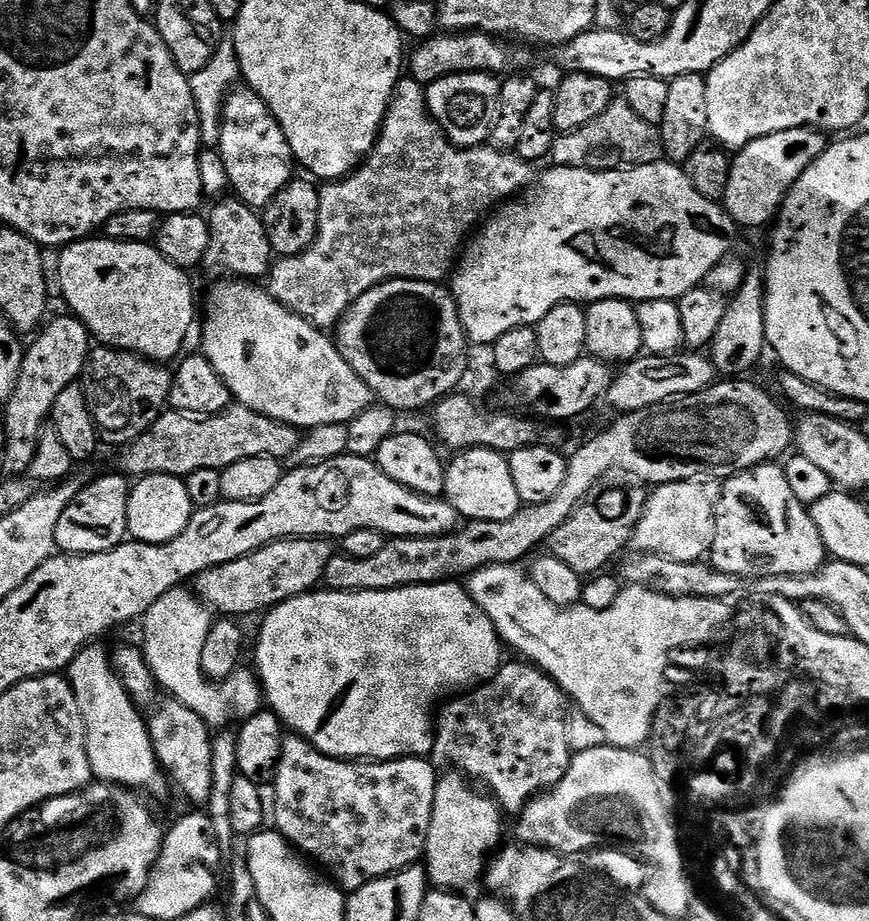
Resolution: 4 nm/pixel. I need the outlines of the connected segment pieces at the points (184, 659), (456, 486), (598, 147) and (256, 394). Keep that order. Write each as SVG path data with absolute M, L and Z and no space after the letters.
M187 587L172 588L142 618L144 624L144 660L150 666L157 684L171 699L186 705L198 718L207 722L213 730L229 727L231 716L247 718L261 711L262 692L255 683L248 680L221 680L213 682L202 670L202 645L206 634L210 634L214 623L213 613L208 605L200 601Z
M465 448L447 465L443 495L465 521L506 522L522 507L514 478L510 475L508 456L493 448Z
M614 98L598 118L578 126L578 130L561 132L552 147L551 163L557 168L589 168L592 172L614 172L659 164L665 159L660 129L634 114L630 102Z
M229 279L212 296L212 305L203 309L204 337L201 338L202 355L214 366L218 378L226 382L235 403L244 404L250 410L266 418L290 425L297 430L311 430L318 426L348 423L367 408L373 407L374 397L370 386L354 374L350 362L342 358L333 337L306 322L301 316L279 304L272 293L259 283Z

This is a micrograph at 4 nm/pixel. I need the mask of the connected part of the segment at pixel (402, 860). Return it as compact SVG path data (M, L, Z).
M288 734L284 737L276 767L274 828L309 861L315 862L325 873L332 872L328 873L331 879L345 893L351 894L371 880L381 880L383 876L393 876L403 868L413 867L423 857L424 843L434 814L437 779L437 769L428 758L406 756L402 760L367 762L338 760L335 756L322 754L301 736Z

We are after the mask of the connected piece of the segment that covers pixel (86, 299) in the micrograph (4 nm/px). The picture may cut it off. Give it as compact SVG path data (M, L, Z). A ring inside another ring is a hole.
M89 238L68 244L59 249L59 254L58 278L63 303L68 303L67 311L81 320L89 333L100 339L97 341L101 345L121 348L124 352L134 352L146 360L157 362L175 361L185 351L184 339L192 328L192 319L198 316L196 296L192 293L189 273L185 269L170 263L151 243L131 244L107 238Z

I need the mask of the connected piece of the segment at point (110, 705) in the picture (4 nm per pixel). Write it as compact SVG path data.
M96 642L89 644L74 657L66 669L67 678L74 690L74 698L78 698L78 710L82 710L82 722L86 722L86 754L90 758L93 777L105 784L118 784L122 788L160 796L170 788L170 784L156 760L145 717L143 715L140 717L141 709L116 676L109 649L99 648L100 646Z

